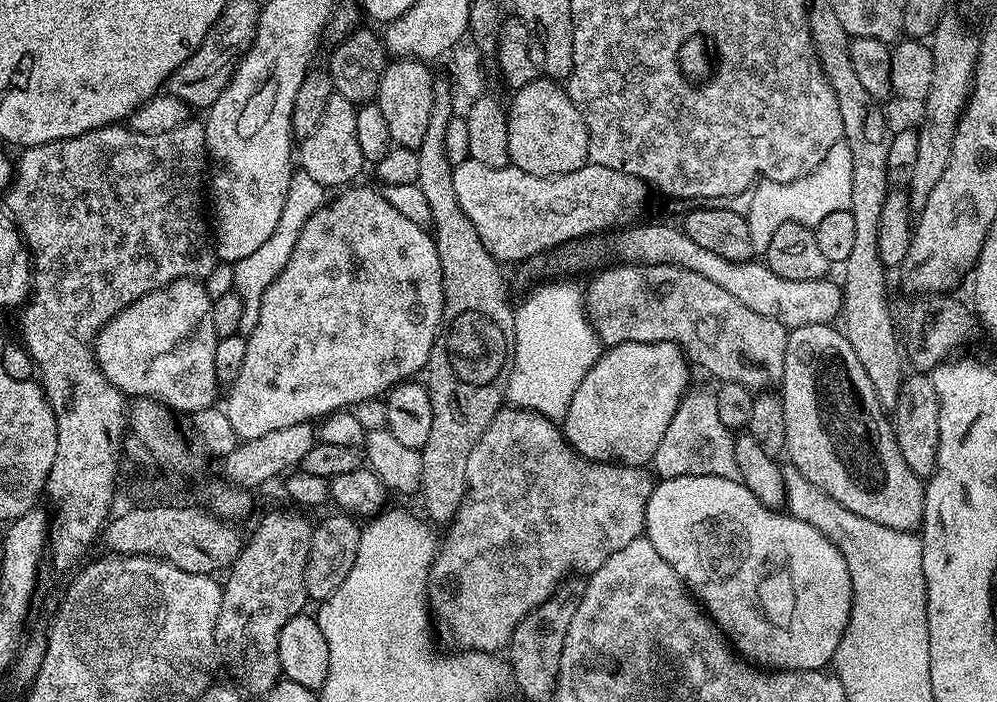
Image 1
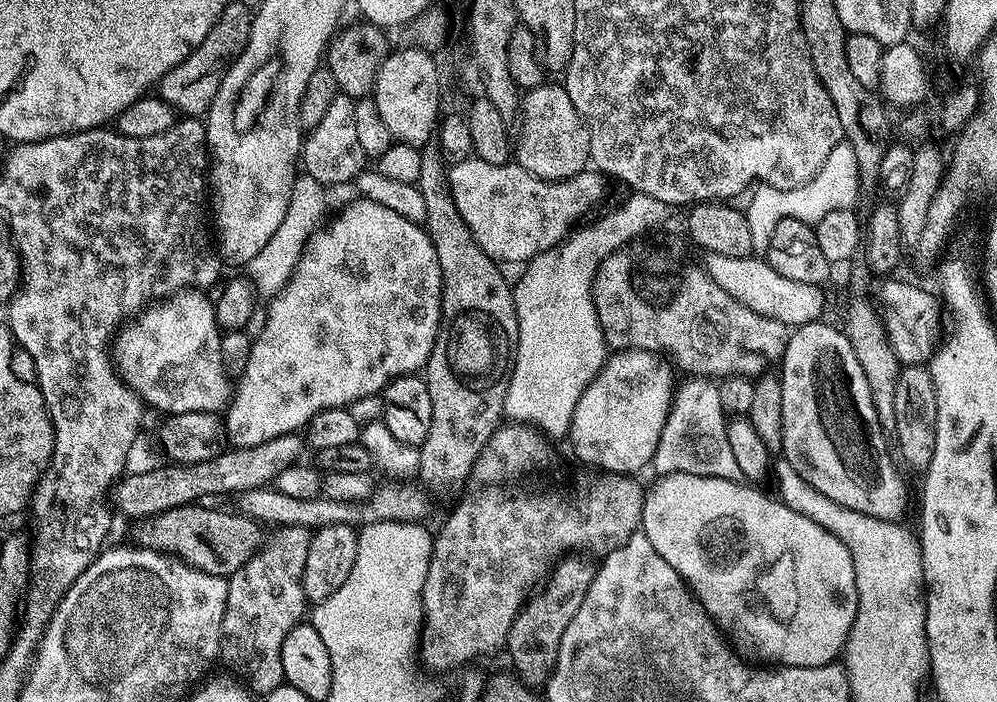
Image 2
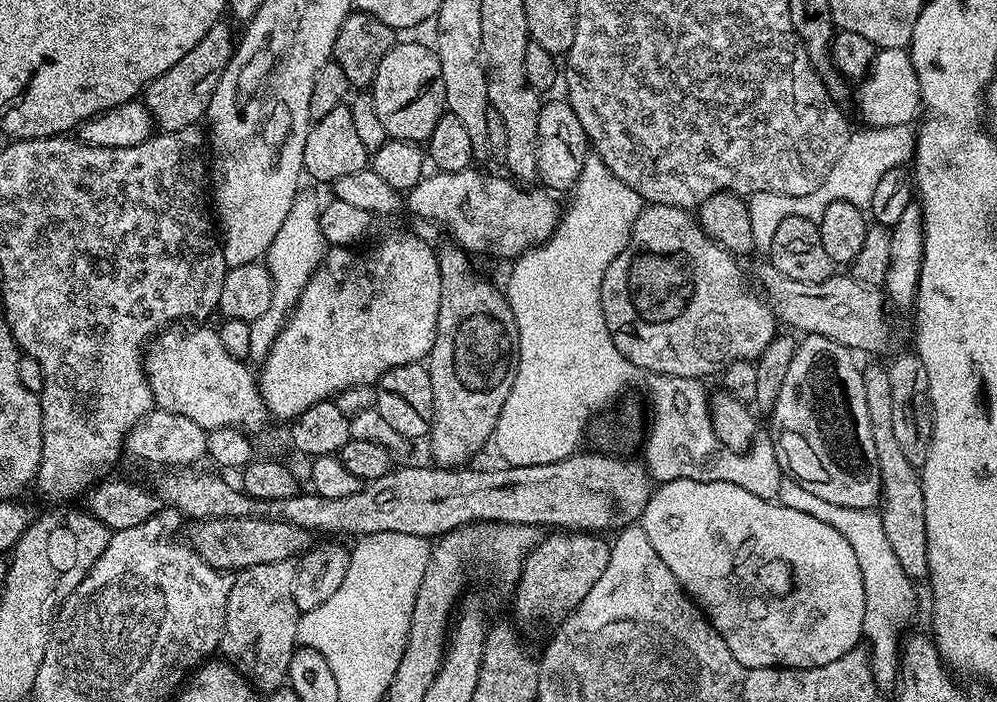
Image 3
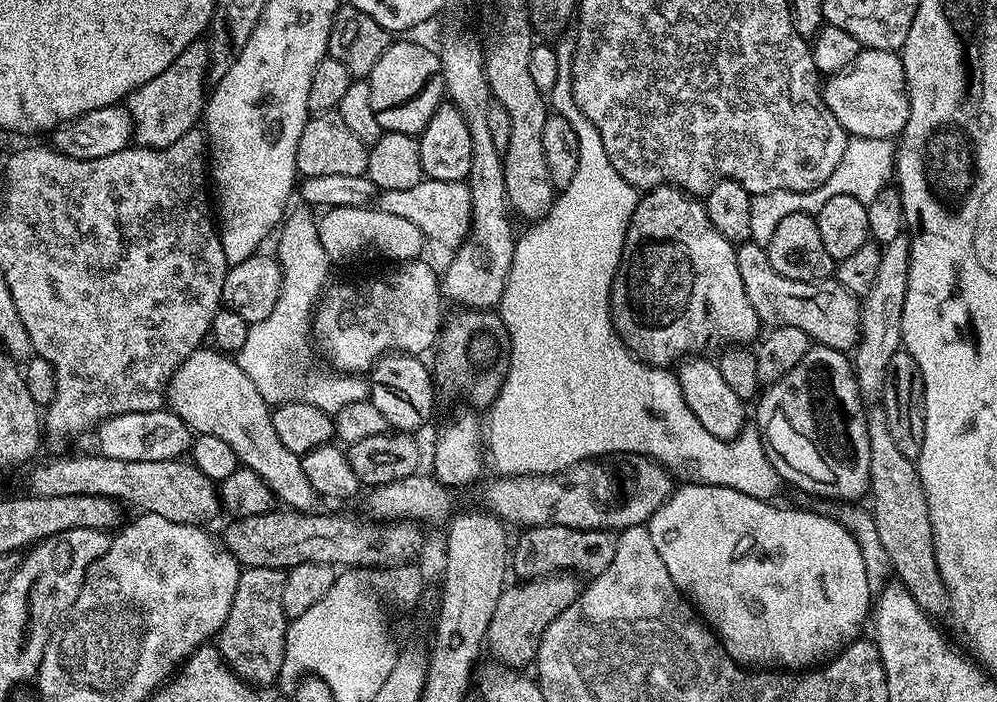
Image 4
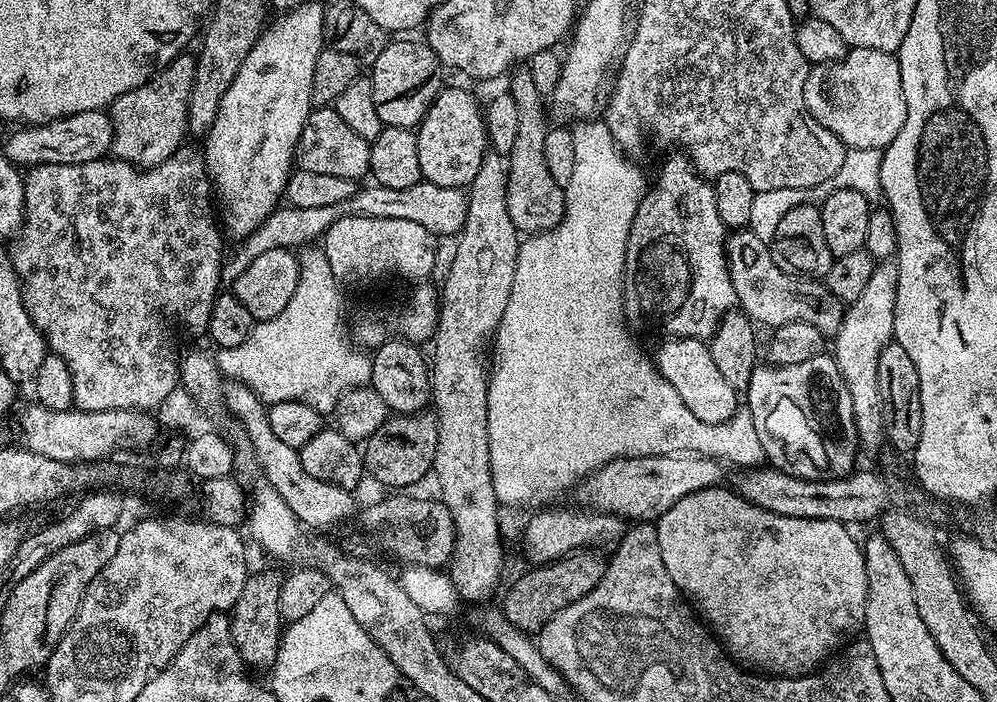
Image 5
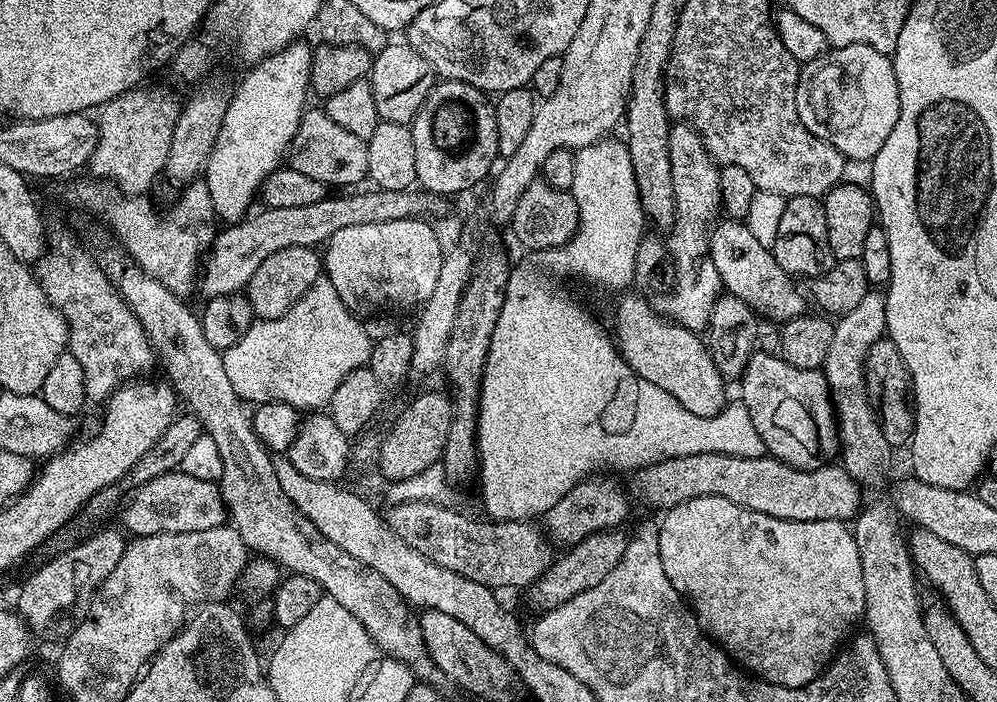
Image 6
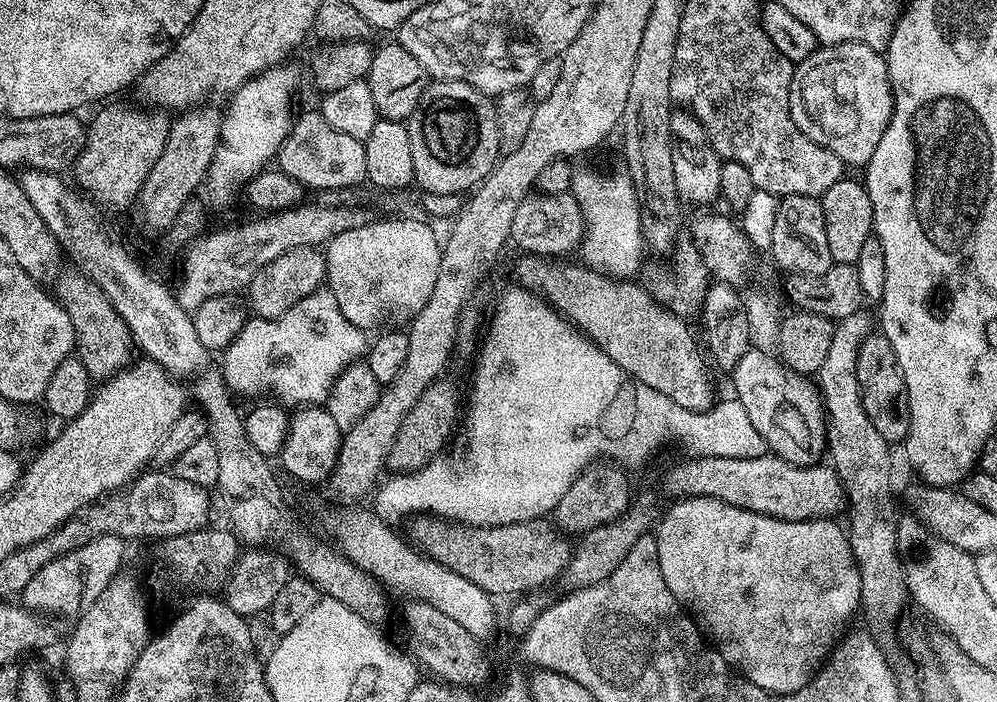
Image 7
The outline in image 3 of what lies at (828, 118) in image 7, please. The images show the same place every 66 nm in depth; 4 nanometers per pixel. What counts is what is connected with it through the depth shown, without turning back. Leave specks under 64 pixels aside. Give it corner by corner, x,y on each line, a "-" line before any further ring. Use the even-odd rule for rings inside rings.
908,48
879,49
872,68
867,76
859,81
858,88
860,88
860,116
868,123
865,125
873,129
889,130
888,128
896,128
899,124
908,124
912,119
915,121
921,111
918,74
914,74
914,62

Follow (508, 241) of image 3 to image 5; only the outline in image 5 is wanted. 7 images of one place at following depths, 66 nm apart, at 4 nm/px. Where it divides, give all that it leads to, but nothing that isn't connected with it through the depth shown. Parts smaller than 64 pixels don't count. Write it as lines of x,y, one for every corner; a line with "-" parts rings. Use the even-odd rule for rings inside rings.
421,179
414,186
406,186
406,190
390,190
390,186
382,186
373,183
372,188
361,187
346,202
338,202
334,206
317,206
302,210
291,206
277,207
250,235
243,237
236,248
236,253
227,257
222,269
225,281
231,282
236,279
254,258
266,254
266,250
275,248
287,248
289,250
299,249
309,242
316,242
323,237
334,222
343,216
365,216
366,218
402,218
405,222
418,222
418,226
426,226
433,236
455,237
464,228
466,222
466,210
468,202
465,193
459,188
450,186
434,186
429,180
-
308,240
308,241
307,241
-
300,244
300,245
299,245

